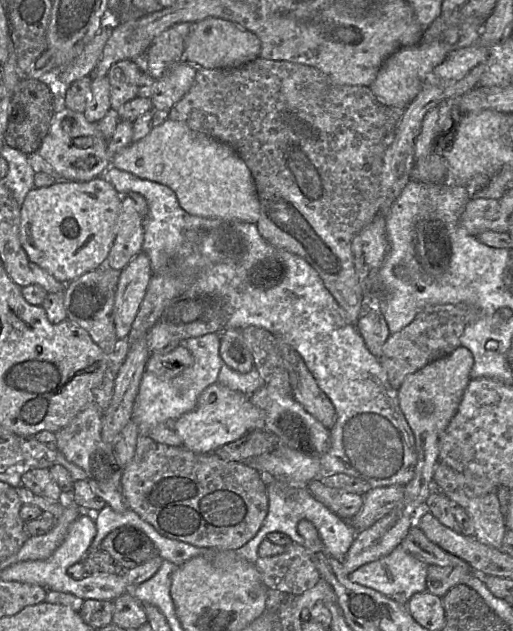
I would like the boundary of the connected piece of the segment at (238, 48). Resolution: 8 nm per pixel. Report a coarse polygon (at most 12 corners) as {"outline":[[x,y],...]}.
{"outline":[[224,19],[193,24],[183,58],[204,69],[238,68],[260,40]]}

